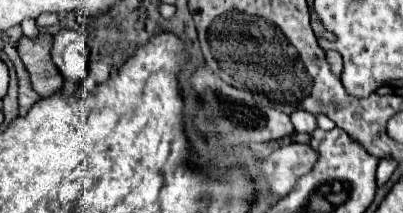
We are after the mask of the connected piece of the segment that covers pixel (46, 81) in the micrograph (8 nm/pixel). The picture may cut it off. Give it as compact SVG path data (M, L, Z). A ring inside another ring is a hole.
M38 34L34 40L28 36L22 36L16 48L24 68L30 74L32 88L40 96L50 96L62 88L64 80L50 60L50 48L52 48L50 34Z

